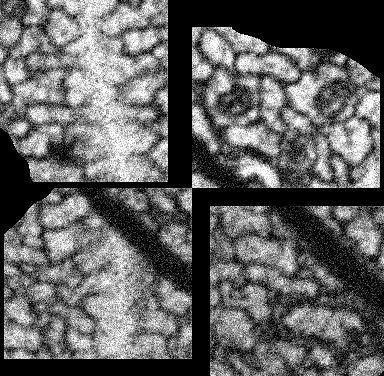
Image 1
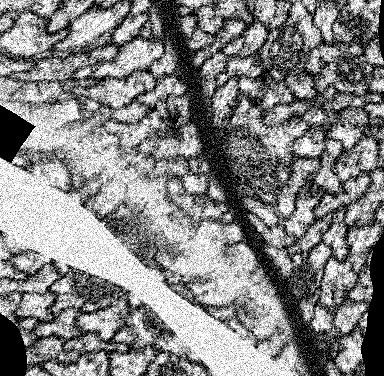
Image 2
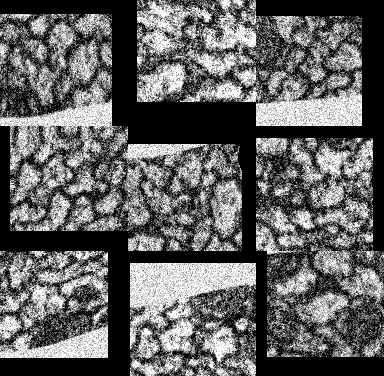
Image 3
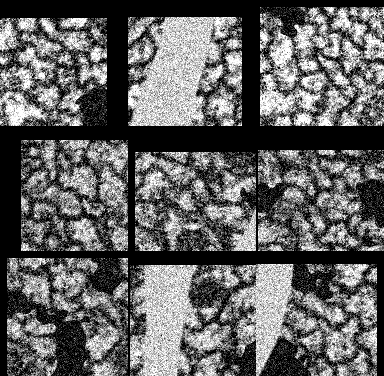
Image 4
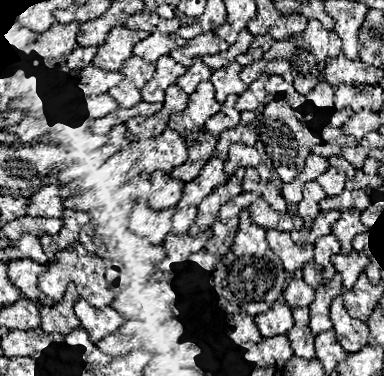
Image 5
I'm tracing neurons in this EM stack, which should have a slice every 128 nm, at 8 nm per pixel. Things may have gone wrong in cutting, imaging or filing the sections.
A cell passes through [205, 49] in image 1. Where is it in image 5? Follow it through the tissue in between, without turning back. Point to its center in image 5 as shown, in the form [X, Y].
[276, 352]

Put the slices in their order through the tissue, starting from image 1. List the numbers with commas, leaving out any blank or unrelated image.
1, 3, 2, 5, 4

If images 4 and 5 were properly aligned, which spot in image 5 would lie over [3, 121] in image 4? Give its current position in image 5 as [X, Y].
[159, 138]

